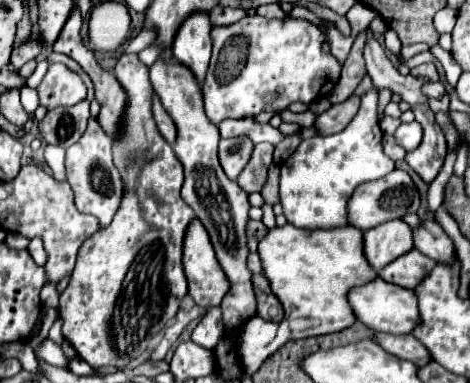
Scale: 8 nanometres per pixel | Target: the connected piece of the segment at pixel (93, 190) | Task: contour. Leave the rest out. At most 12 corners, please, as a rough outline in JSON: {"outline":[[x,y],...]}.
{"outline":[[97,120],[67,150],[75,206],[111,224],[121,178]]}

